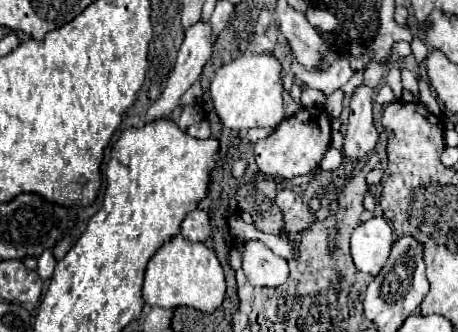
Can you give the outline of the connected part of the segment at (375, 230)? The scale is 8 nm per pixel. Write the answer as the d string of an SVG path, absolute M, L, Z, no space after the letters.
M384 217L360 223L352 233L352 259L358 271L378 275L392 249L392 229Z

